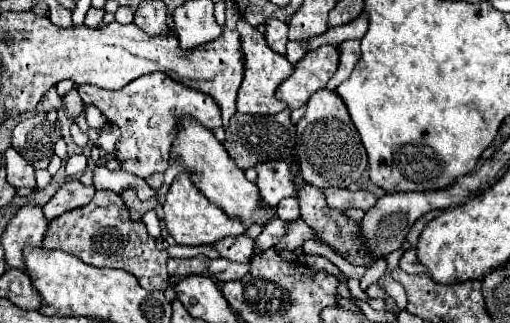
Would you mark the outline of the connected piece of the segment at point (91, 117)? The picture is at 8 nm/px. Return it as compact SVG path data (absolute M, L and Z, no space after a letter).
M89 105L85 108L85 112L89 127L102 128L107 123L105 116L95 106Z

